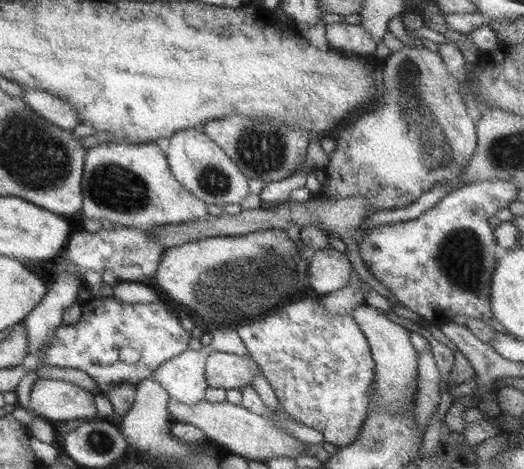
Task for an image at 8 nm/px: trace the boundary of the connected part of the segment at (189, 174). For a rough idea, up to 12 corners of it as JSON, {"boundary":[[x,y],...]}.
{"boundary":[[175,132],[173,177],[206,206],[240,205],[249,179],[204,132]]}

